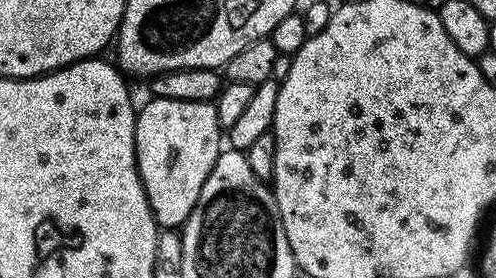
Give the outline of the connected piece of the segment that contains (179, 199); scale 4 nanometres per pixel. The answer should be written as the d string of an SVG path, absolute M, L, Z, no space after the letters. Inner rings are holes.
M156 97L149 101L134 119L134 151L140 180L159 227L181 228L192 208L196 208L200 188L204 188L204 180L208 180L216 164L224 131L218 124L213 102Z

